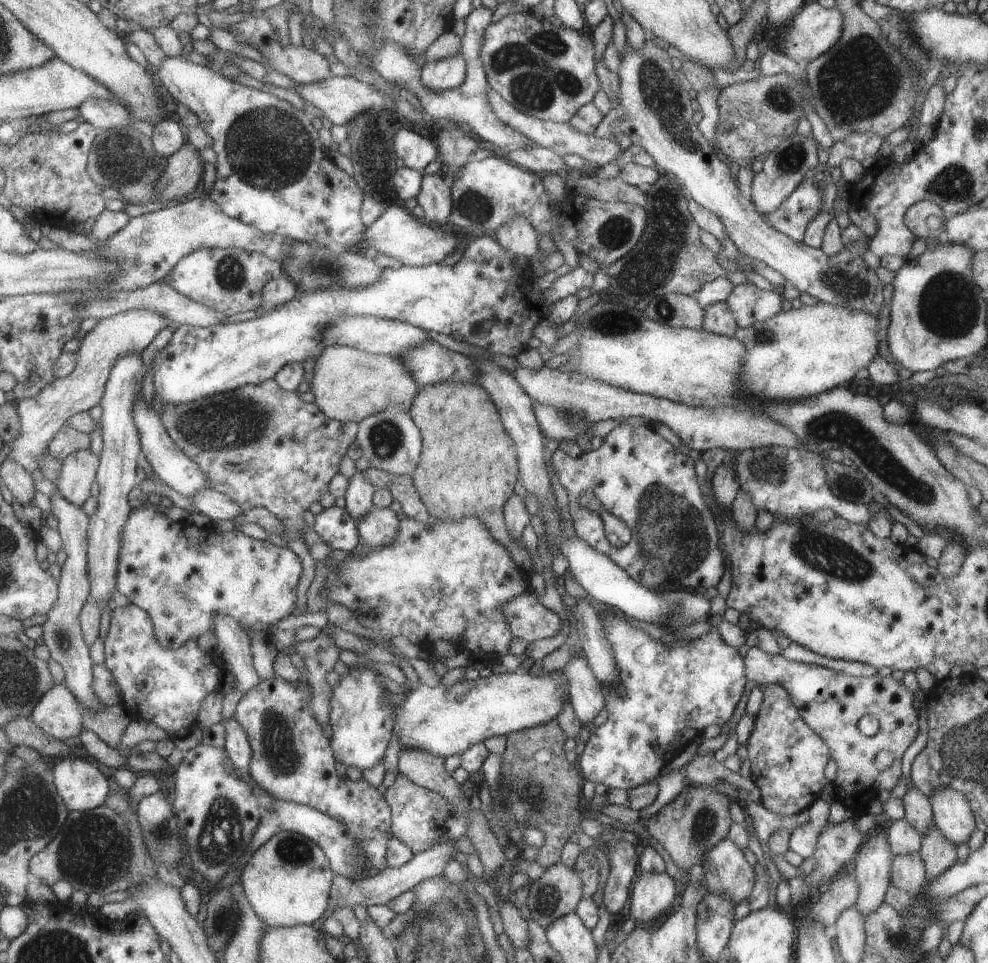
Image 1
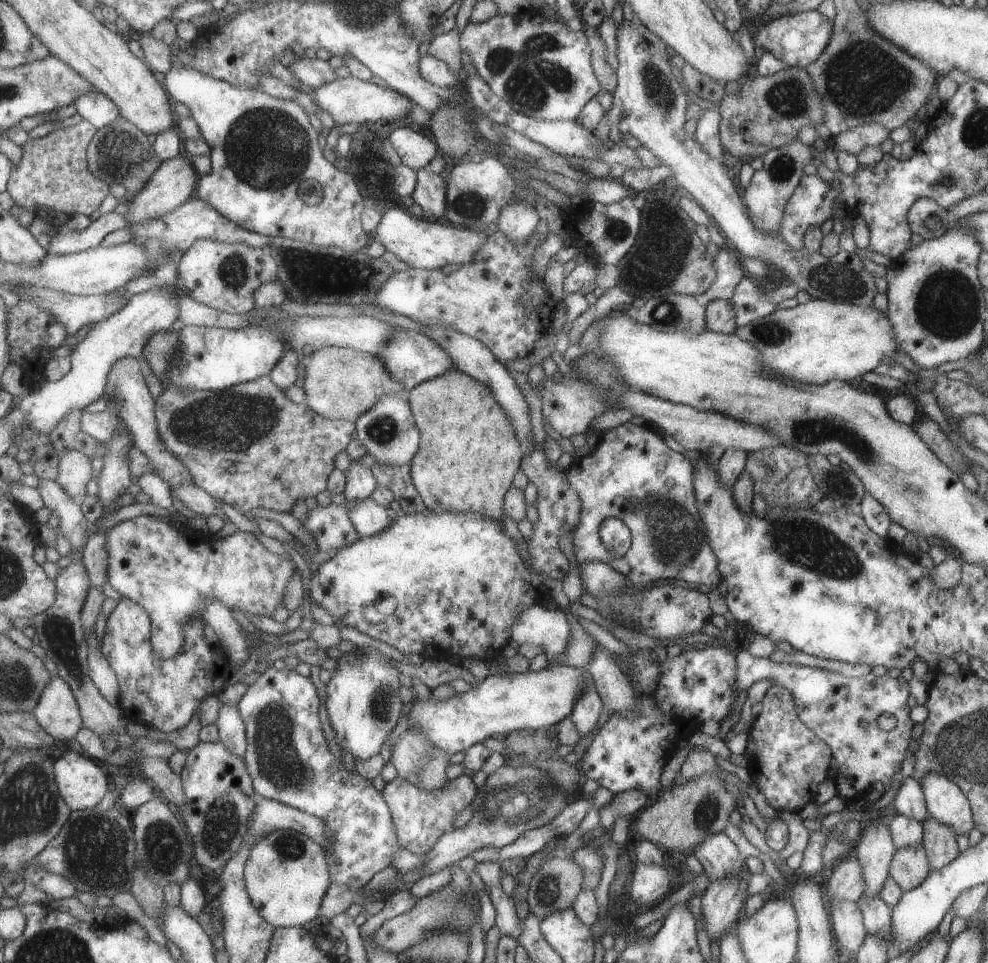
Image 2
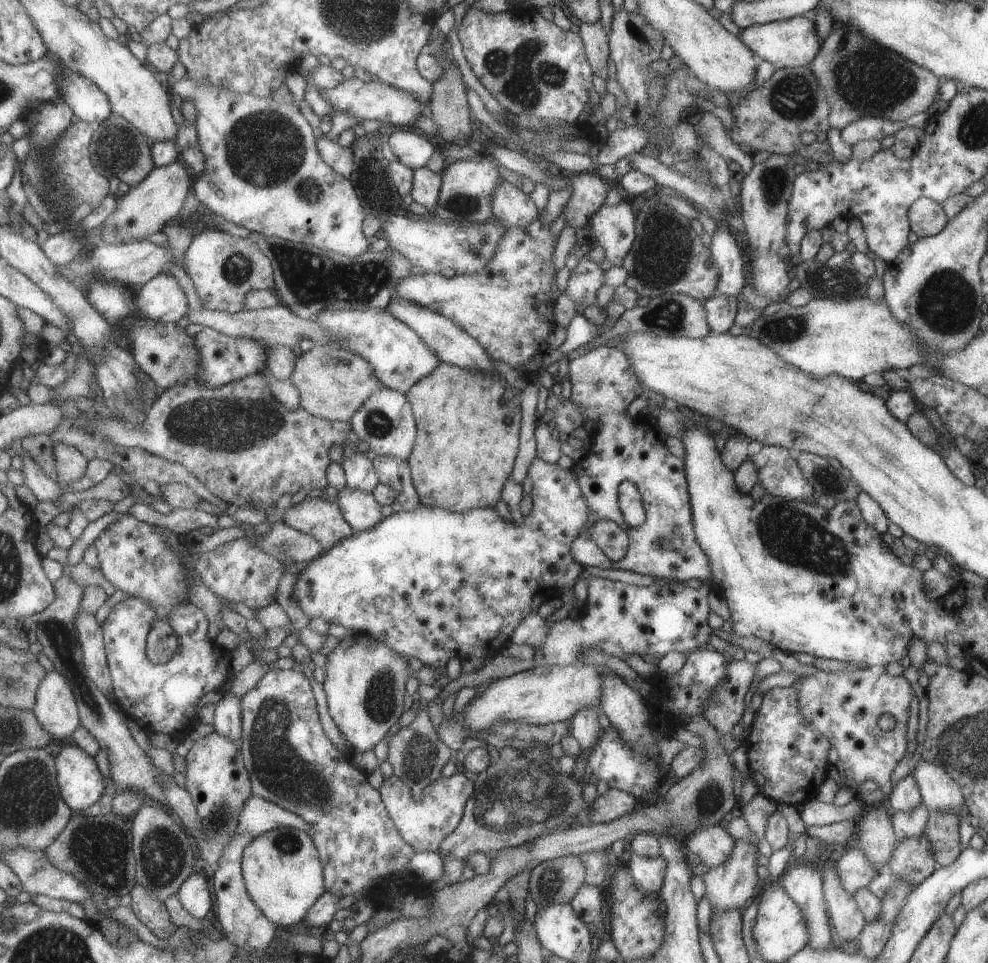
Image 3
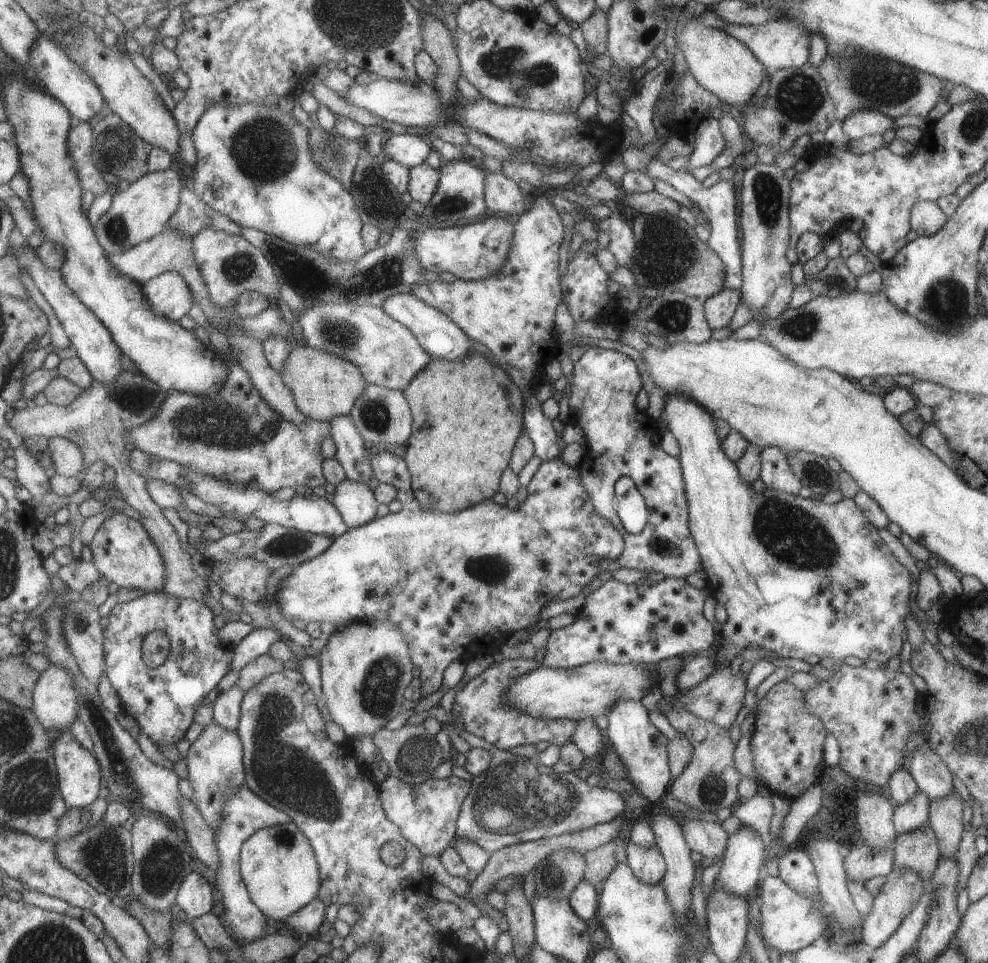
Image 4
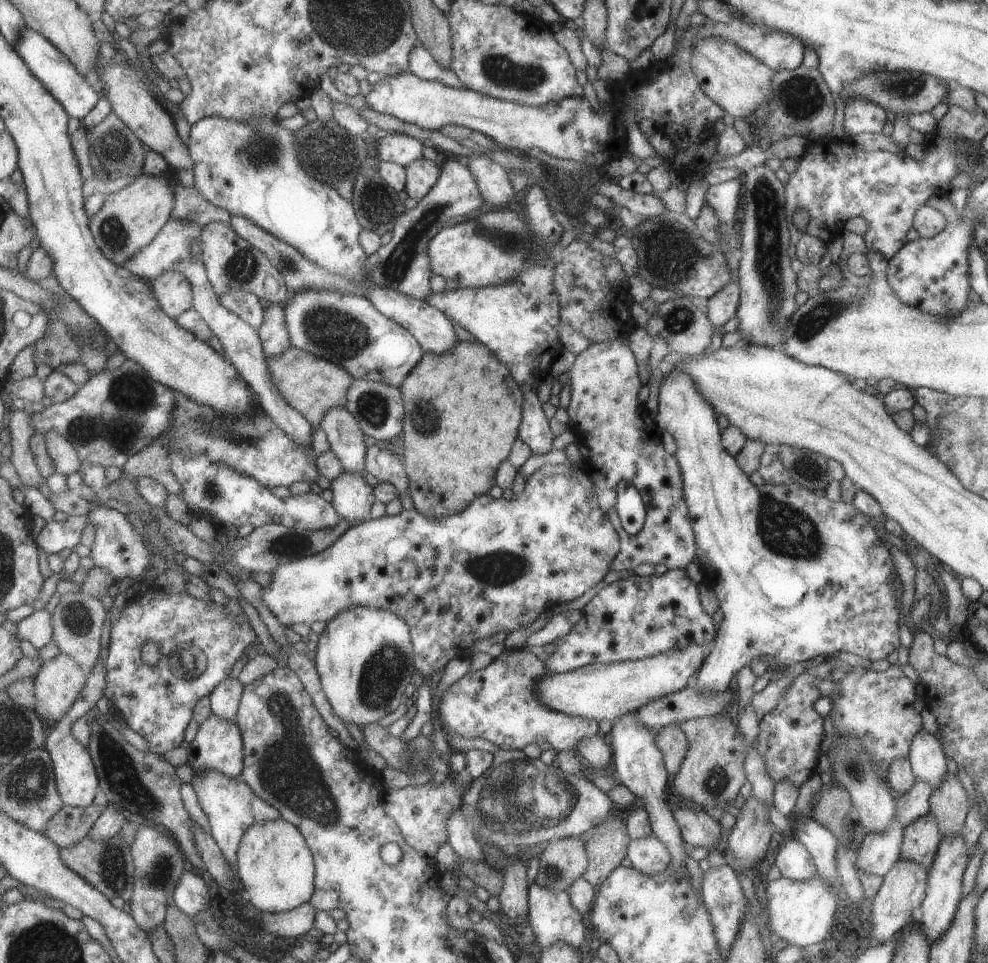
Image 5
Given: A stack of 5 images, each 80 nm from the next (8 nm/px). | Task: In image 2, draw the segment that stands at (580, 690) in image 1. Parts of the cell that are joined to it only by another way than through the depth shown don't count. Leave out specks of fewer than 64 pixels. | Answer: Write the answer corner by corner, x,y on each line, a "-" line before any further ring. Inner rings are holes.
592,685
584,689
577,697
570,714
570,719
580,736
585,736
585,734
589,734
589,732
595,730
597,717
603,710
601,699
596,693
594,686

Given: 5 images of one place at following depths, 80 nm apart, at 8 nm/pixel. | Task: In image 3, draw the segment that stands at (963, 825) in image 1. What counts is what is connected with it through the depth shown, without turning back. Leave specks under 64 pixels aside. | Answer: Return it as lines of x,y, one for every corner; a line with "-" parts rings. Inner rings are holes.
918,759
910,774
928,810
953,811
960,818
964,798
958,784
938,764

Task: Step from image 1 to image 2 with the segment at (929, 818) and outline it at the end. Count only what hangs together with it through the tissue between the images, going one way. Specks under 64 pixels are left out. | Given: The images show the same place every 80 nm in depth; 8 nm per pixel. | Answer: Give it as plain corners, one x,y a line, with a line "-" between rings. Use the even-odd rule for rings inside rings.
911,776
902,781
890,804
895,814
906,816
911,820
923,822
929,816
922,788

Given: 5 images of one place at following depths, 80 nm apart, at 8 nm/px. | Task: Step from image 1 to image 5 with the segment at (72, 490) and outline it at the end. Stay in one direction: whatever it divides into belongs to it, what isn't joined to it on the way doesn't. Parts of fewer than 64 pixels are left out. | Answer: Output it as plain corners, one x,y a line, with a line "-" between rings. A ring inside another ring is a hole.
55,429
44,432
50,457
57,473
65,476
79,472
82,460
72,441

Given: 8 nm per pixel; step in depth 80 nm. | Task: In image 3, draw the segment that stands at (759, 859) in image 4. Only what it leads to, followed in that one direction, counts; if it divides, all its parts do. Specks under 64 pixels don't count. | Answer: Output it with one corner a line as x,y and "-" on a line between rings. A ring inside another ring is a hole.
734,840
731,852
724,861
710,868
706,873
701,871
704,894
709,901
711,910
720,911
732,908
741,910
749,900
756,897
758,876
755,856
757,856
755,844
744,840

